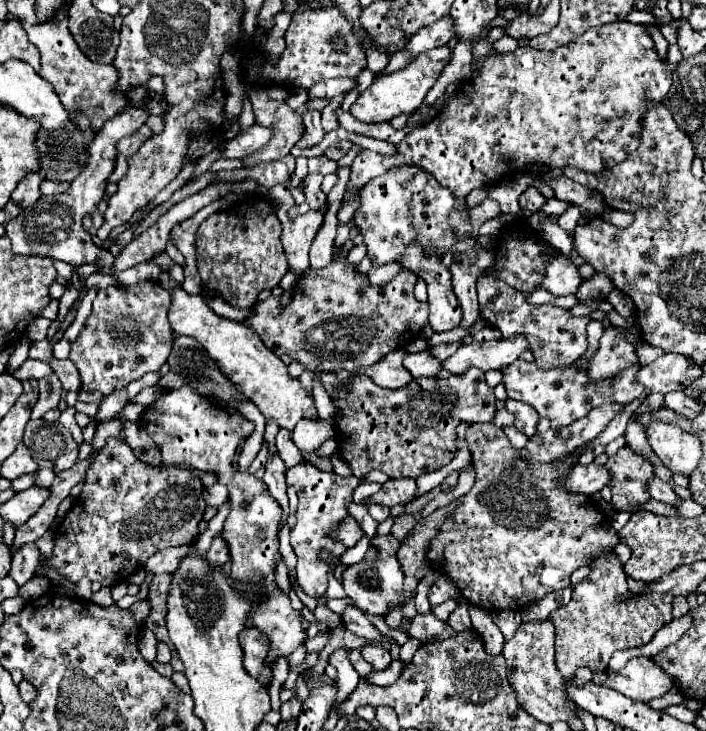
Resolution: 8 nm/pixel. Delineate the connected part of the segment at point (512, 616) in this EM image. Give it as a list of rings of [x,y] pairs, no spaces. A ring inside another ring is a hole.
[[[516,610],[494,611],[491,616],[504,635],[505,642],[515,635],[517,628],[522,623],[520,612]]]

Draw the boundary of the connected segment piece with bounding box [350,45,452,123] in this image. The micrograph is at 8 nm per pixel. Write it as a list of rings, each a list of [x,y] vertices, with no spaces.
[[[448,45],[434,47],[432,51],[424,51],[424,55],[418,55],[408,67],[404,67],[404,71],[394,71],[392,75],[376,77],[374,83],[358,95],[356,103],[350,107],[350,113],[364,123],[384,123],[396,115],[412,113],[422,105],[426,91],[436,83],[436,79],[440,77],[442,69],[450,63],[450,59],[452,59],[452,51]]]

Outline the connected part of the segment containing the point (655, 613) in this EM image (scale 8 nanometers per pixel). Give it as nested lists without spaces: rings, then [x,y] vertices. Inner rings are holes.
[[[614,553],[598,555],[588,567],[590,575],[574,587],[570,603],[548,617],[556,629],[556,667],[564,679],[572,677],[578,667],[604,671],[614,651],[650,643],[654,633],[672,621],[674,595],[650,593],[646,597],[630,597],[622,563]],[[618,597],[624,597],[624,601],[618,601]]]

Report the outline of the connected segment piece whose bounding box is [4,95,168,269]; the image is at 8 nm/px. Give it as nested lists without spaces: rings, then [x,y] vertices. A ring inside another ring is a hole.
[[[154,95],[152,101],[148,103],[146,109],[134,109],[134,107],[126,107],[124,111],[120,111],[116,117],[112,117],[110,121],[104,123],[104,127],[96,133],[96,137],[92,139],[90,147],[88,147],[88,167],[84,167],[84,171],[72,181],[70,189],[66,193],[60,195],[42,195],[32,207],[22,209],[20,215],[16,215],[14,219],[10,219],[4,229],[6,229],[6,237],[12,241],[12,251],[16,251],[18,255],[40,255],[40,257],[50,257],[50,259],[58,259],[58,261],[72,261],[72,265],[82,265],[82,263],[94,263],[98,261],[98,267],[112,267],[114,263],[114,255],[108,249],[100,249],[92,243],[90,233],[82,227],[82,217],[86,213],[96,211],[96,205],[102,201],[104,197],[104,187],[106,187],[106,179],[108,175],[114,171],[114,161],[116,161],[116,141],[132,135],[140,125],[146,123],[146,119],[150,115],[164,115],[164,111],[168,109],[168,105],[164,103],[162,95]]]

